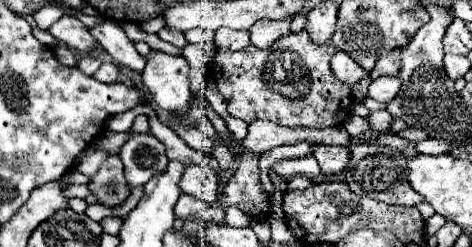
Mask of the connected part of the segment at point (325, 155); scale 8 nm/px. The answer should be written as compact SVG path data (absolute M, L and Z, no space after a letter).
M315 145L313 147L313 153L311 153L323 175L335 175L335 173L341 173L347 169L347 163L349 163L349 151L345 147L333 147L333 145Z

